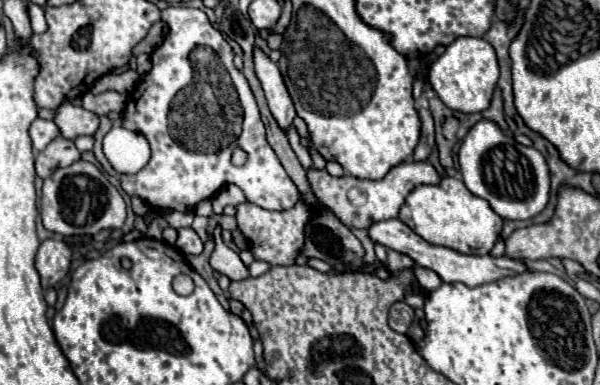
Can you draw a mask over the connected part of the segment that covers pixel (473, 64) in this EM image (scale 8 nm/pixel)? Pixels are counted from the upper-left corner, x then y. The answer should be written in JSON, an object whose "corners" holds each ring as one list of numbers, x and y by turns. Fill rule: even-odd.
{"corners":[[470,36,456,38,444,50,444,54,432,64,428,74,430,86,436,90,440,100,448,108,466,114,484,112,490,106,498,78,500,78,500,68,492,44,486,42,484,38,470,38]]}

